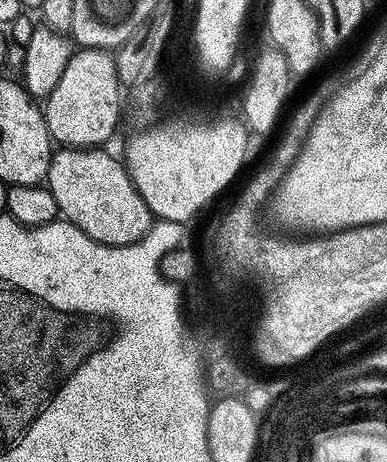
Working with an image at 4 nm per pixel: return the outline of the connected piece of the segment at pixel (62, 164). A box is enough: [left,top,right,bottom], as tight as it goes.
[47,146,155,246]

